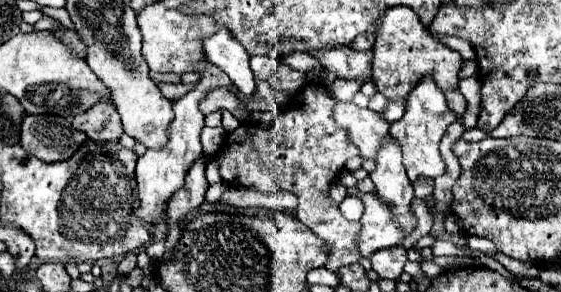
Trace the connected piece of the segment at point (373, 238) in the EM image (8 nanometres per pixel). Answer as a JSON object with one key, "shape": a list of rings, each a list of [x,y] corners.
{"shape":[[[359,194],[359,198],[365,204],[361,230],[355,240],[361,256],[369,258],[377,250],[403,244],[401,230],[393,226],[393,218],[389,218],[389,208],[385,208],[385,202],[377,202],[377,194]]]}

